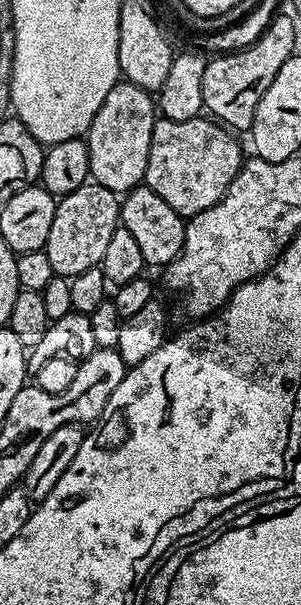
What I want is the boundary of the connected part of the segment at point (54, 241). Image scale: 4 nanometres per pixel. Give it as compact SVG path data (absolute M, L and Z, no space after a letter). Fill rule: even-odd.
M88 180L76 192L68 192L57 199L52 216L52 228L48 231L46 255L52 263L55 275L72 279L88 268L101 266L104 251L112 240L112 232L120 224L120 198L96 181Z

